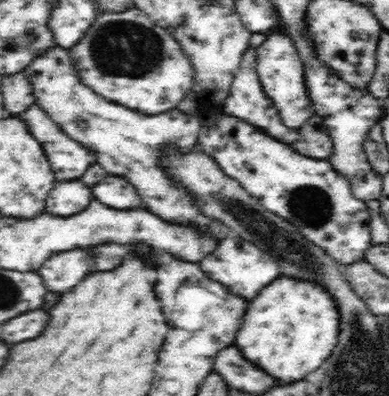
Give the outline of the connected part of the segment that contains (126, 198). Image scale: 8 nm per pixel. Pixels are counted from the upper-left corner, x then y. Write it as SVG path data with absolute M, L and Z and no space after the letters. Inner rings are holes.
M114 175L98 181L92 187L92 193L94 193L94 199L98 199L104 205L110 205L114 209L142 207L140 199L136 195L136 189L126 179L120 179L120 177L114 177Z

